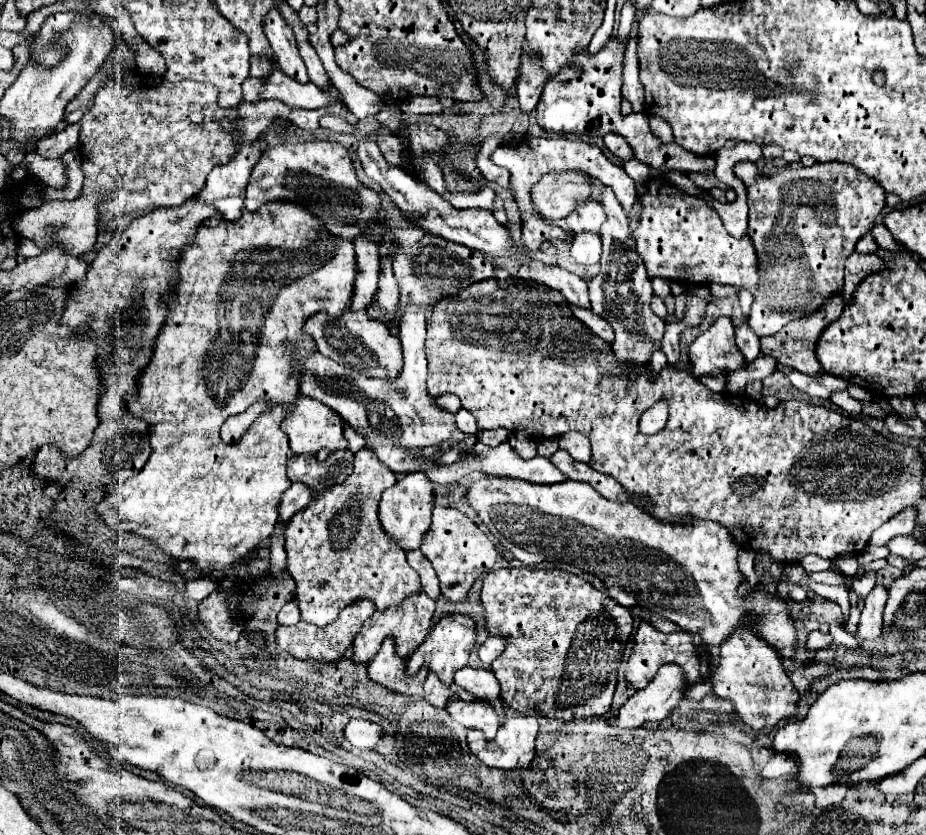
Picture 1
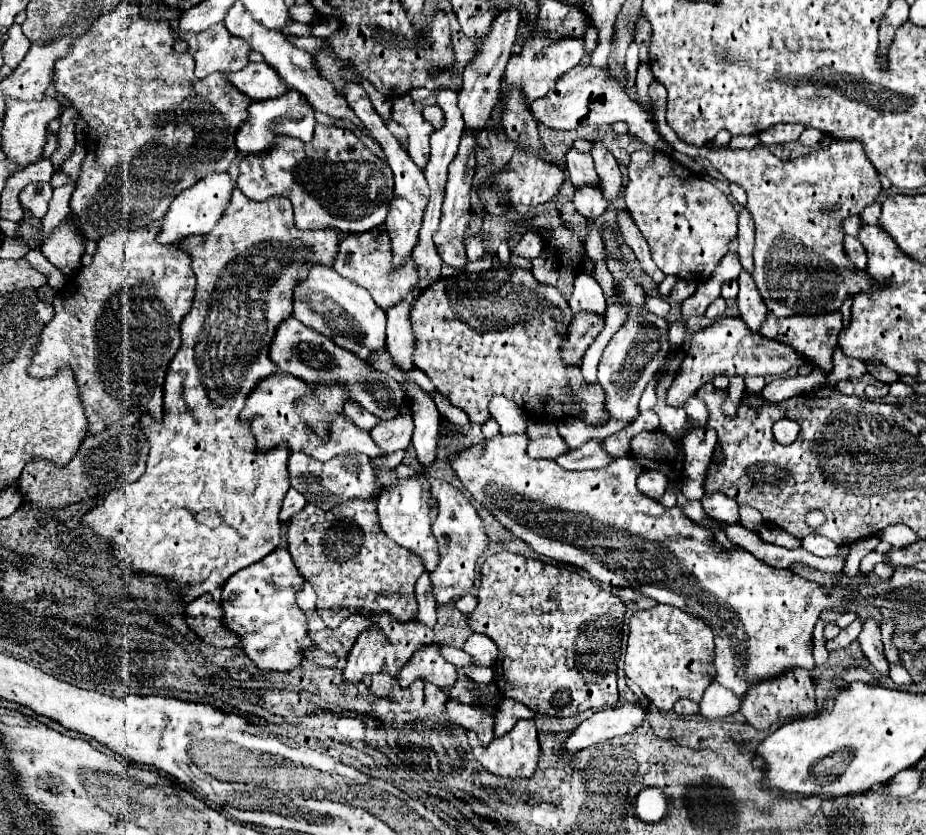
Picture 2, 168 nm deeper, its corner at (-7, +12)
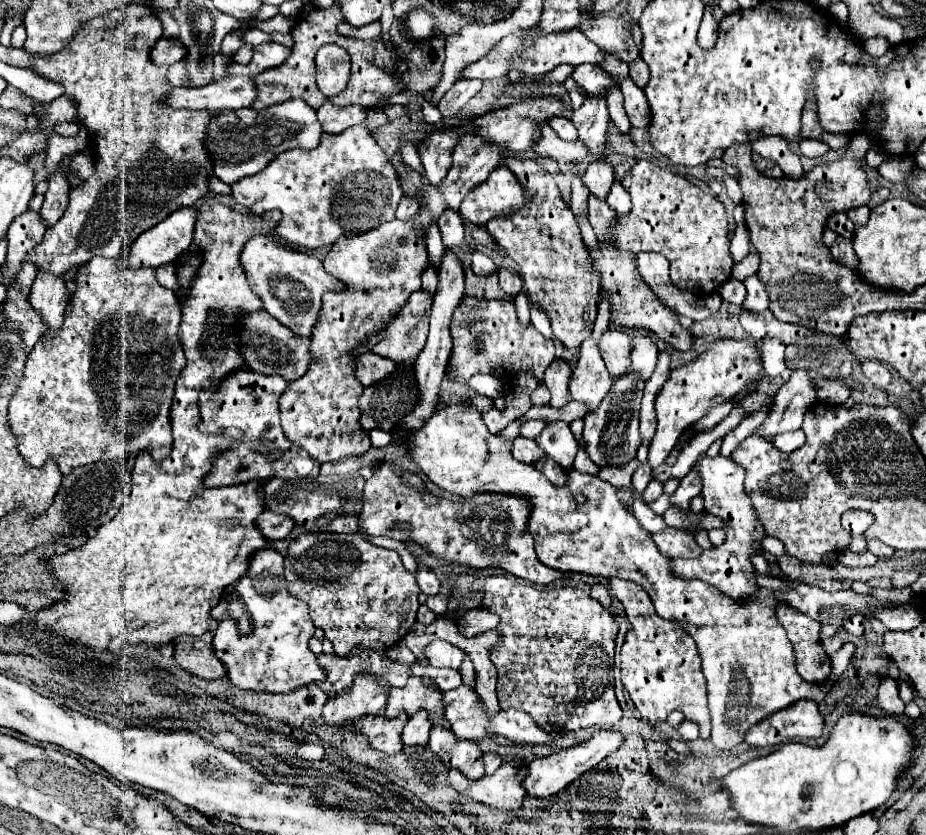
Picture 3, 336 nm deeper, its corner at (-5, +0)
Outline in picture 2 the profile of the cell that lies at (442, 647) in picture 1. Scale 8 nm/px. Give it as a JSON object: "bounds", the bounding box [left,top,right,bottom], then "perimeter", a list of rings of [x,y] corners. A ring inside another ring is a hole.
{"bounds":[397,644,457,690],"perimeter":[[[431,644],[415,652],[397,678],[401,688],[409,688],[415,680],[423,680],[439,686],[441,690],[449,690],[457,680],[457,668],[441,658],[439,646]]]}

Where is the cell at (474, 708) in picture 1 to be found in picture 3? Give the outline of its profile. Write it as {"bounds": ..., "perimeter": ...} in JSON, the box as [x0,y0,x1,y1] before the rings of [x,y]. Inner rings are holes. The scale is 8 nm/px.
{"bounds":[429,724,485,780],"perimeter":[[[435,724],[431,728],[429,748],[435,754],[439,754],[441,760],[449,768],[457,768],[471,780],[477,780],[485,774],[483,752],[481,752],[479,744],[473,740],[457,740],[457,736],[453,736],[453,732],[449,732],[449,728]]]}

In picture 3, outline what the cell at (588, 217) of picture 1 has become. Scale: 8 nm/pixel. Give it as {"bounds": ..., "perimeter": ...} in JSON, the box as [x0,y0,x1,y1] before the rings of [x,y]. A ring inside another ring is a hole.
{"bounds":[533,124,589,166],"perimeter":[[[543,124],[541,126],[541,140],[535,142],[533,146],[533,152],[543,156],[543,158],[551,158],[555,162],[563,162],[563,164],[569,164],[569,166],[577,166],[581,164],[589,152],[585,148],[583,142],[565,142],[561,140],[549,124]]]}

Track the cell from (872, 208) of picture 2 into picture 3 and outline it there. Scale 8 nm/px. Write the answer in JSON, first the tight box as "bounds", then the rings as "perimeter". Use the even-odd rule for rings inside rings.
{"bounds":[847,206,869,226],"perimeter":[[[861,206],[861,208],[855,208],[847,214],[855,226],[865,226],[869,222],[869,208],[867,206]]]}

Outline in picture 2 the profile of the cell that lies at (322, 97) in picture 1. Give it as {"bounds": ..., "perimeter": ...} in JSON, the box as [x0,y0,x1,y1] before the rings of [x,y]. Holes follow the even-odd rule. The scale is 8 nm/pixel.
{"bounds":[227,62,287,100],"perimeter":[[[249,62],[243,70],[227,74],[227,80],[231,82],[231,86],[253,100],[277,98],[287,90],[283,80],[279,80],[279,74],[265,62]]]}

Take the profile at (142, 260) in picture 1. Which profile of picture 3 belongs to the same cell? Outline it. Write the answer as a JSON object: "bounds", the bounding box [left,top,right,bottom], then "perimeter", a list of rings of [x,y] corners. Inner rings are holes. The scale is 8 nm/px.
{"bounds":[9,256,185,474],"perimeter":[[[95,256],[95,260],[89,260],[89,264],[83,264],[79,268],[79,272],[75,276],[77,288],[69,300],[69,308],[65,310],[63,326],[59,330],[55,330],[53,334],[41,336],[41,340],[33,346],[33,352],[27,358],[23,378],[19,382],[17,392],[13,394],[11,404],[9,404],[9,422],[11,422],[11,428],[17,436],[21,456],[33,466],[43,466],[47,458],[53,458],[59,464],[61,474],[69,474],[75,466],[97,462],[103,458],[125,460],[131,454],[139,454],[141,450],[147,450],[157,462],[161,462],[171,452],[173,438],[171,438],[171,424],[169,424],[169,408],[171,408],[171,400],[173,400],[175,380],[177,380],[181,368],[185,368],[185,354],[183,354],[181,338],[179,338],[181,306],[179,306],[177,294],[169,288],[163,288],[155,276],[125,276],[123,270],[119,268],[119,264],[121,264],[121,258]]]}

